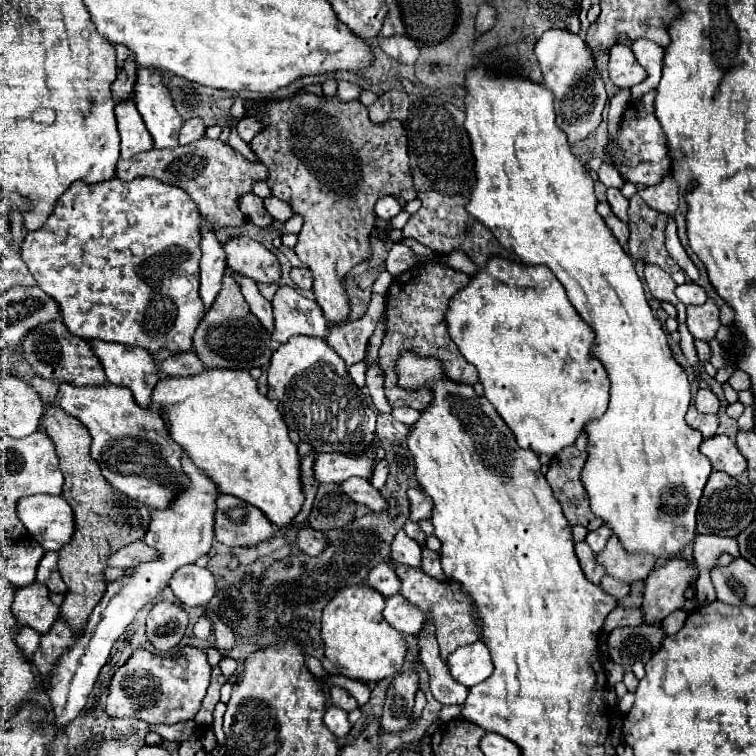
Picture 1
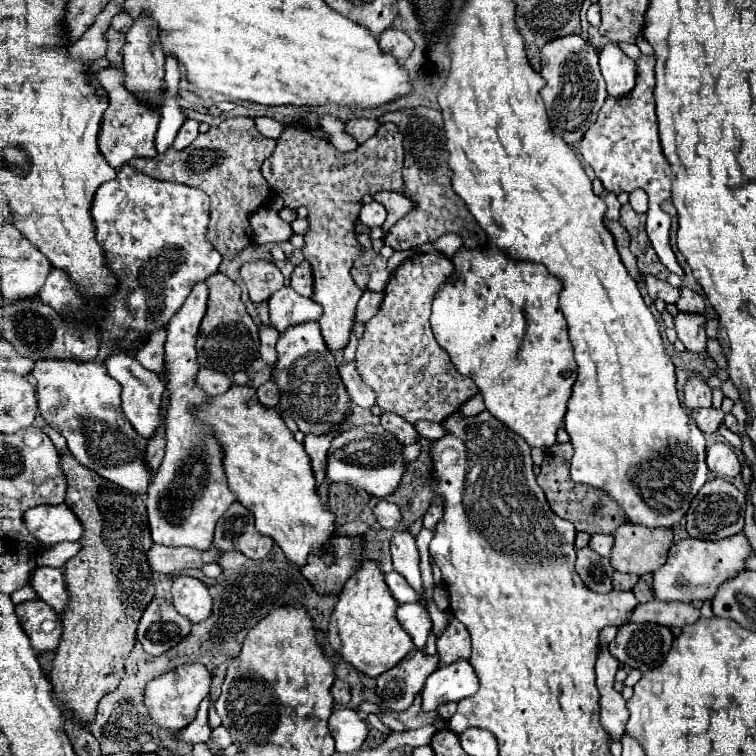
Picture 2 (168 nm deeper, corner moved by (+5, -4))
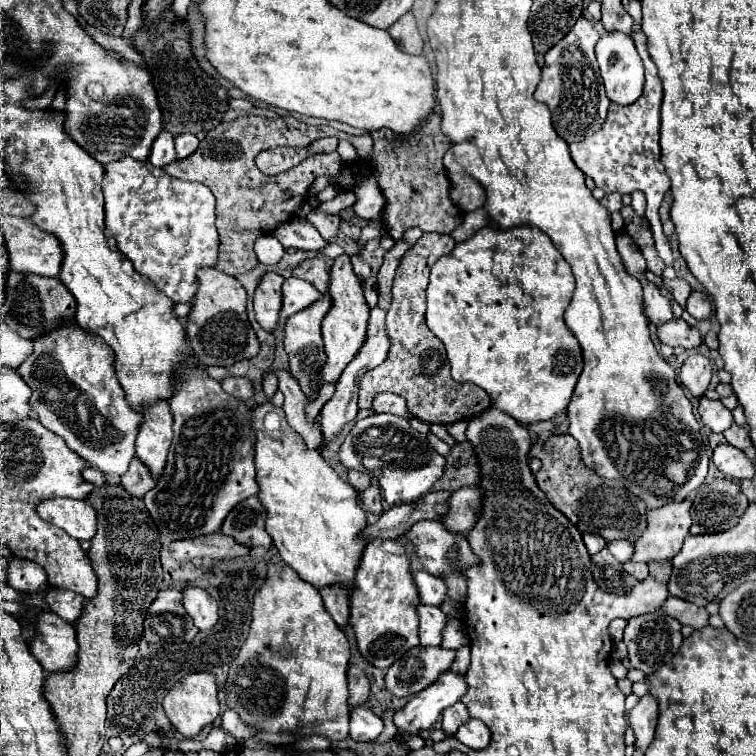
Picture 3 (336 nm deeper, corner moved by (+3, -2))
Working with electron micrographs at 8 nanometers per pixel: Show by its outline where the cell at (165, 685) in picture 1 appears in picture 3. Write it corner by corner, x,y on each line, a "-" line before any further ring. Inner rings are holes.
192,673
178,681
168,695
164,697
164,711
170,723
188,739
196,737
204,725
212,725
214,719
220,715
220,701
218,701
218,685
216,677
210,673

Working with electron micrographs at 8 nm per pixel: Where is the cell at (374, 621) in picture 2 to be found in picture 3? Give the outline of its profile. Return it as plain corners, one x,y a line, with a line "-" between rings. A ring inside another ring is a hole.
374,539
364,549
356,591
350,595
350,625
356,633
360,653
378,669
388,669
396,659
420,643
418,639
418,589
412,579
410,559
402,543
392,539

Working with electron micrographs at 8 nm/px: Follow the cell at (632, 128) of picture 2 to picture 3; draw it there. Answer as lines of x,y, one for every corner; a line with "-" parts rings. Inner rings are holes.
636,31
636,33
632,33
632,39
638,47
638,53
642,57
644,71
646,71
646,85
644,85
642,97
636,103
632,103
630,107
618,107
612,103
610,111
608,111
608,119
602,125
602,129
580,143
570,143
570,155
572,155
572,161
576,163
576,167
586,177
592,177
596,187
602,189
604,193
616,191
616,193
624,195
638,190
646,195
646,201
648,201
646,219
652,225
656,249
658,249
662,261
666,265
672,265
674,259
672,259
670,243
662,231
662,223
658,217
662,197
670,189
670,177
668,177
664,165
660,163
660,145
658,145
662,83
660,83
656,65
650,59
650,53
646,49
646,35
642,31

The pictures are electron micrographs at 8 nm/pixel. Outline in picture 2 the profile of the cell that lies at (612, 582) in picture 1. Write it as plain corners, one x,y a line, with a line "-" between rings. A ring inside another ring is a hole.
616,571
612,577
614,577
614,579
612,579
612,589
614,589
614,591
630,591
630,589
636,585
636,581
638,581
636,575
618,573
618,571

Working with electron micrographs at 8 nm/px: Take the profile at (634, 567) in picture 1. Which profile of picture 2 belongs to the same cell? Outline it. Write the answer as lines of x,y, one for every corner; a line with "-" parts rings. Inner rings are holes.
624,523
616,529
610,565
620,573
634,573
638,577
656,571
672,547
670,529
644,529
642,525

